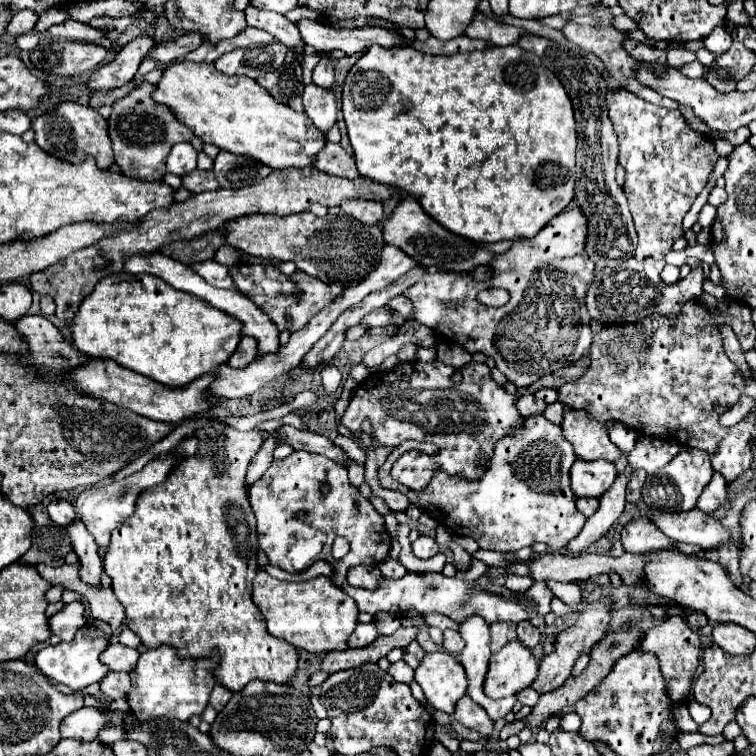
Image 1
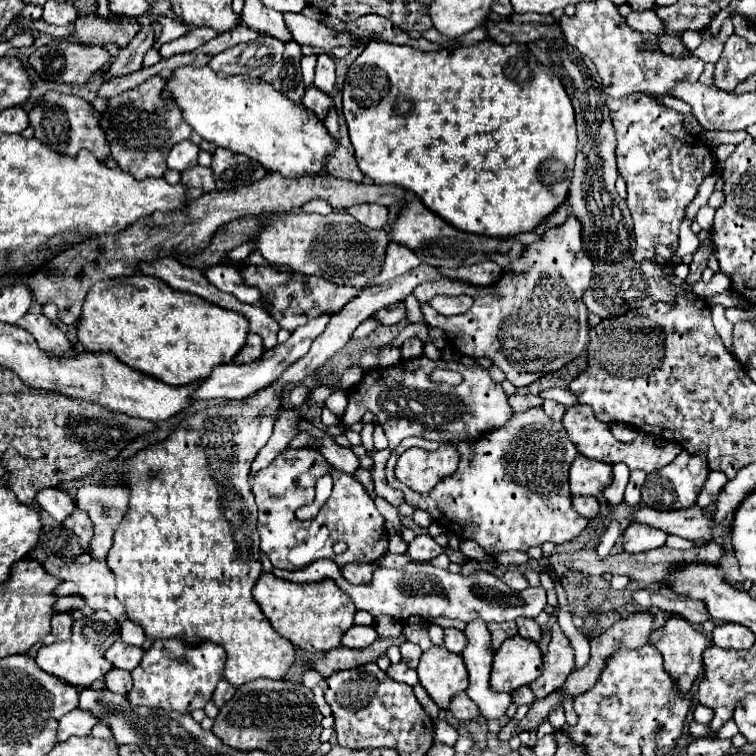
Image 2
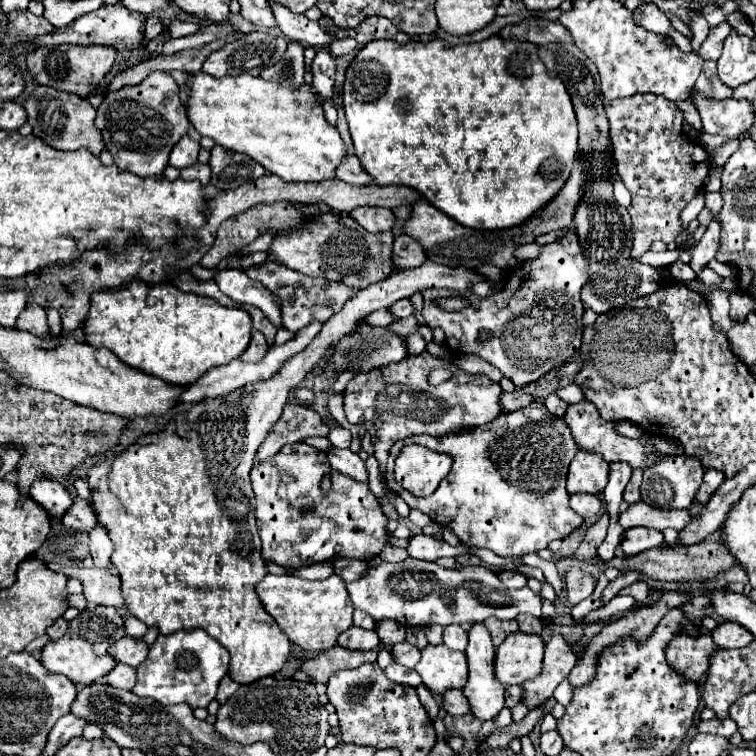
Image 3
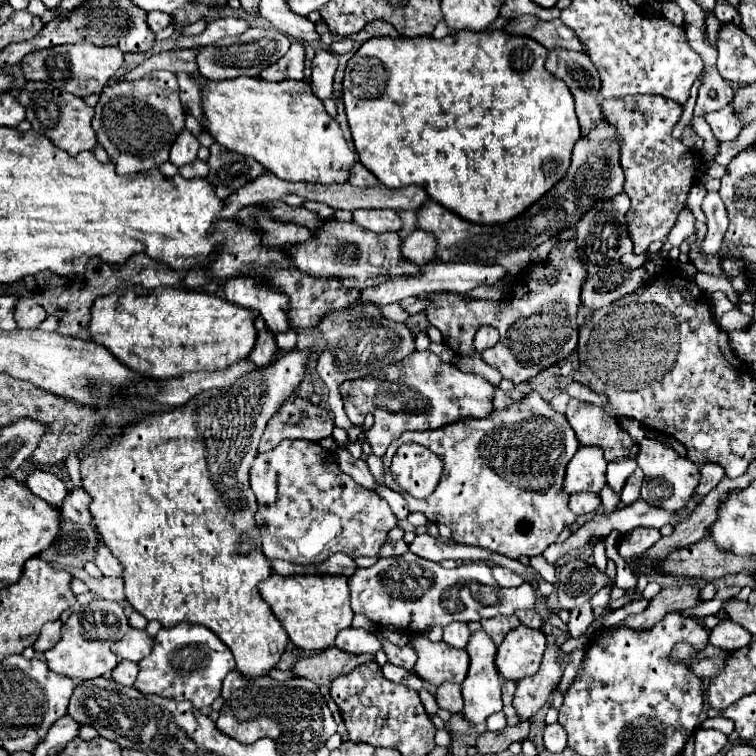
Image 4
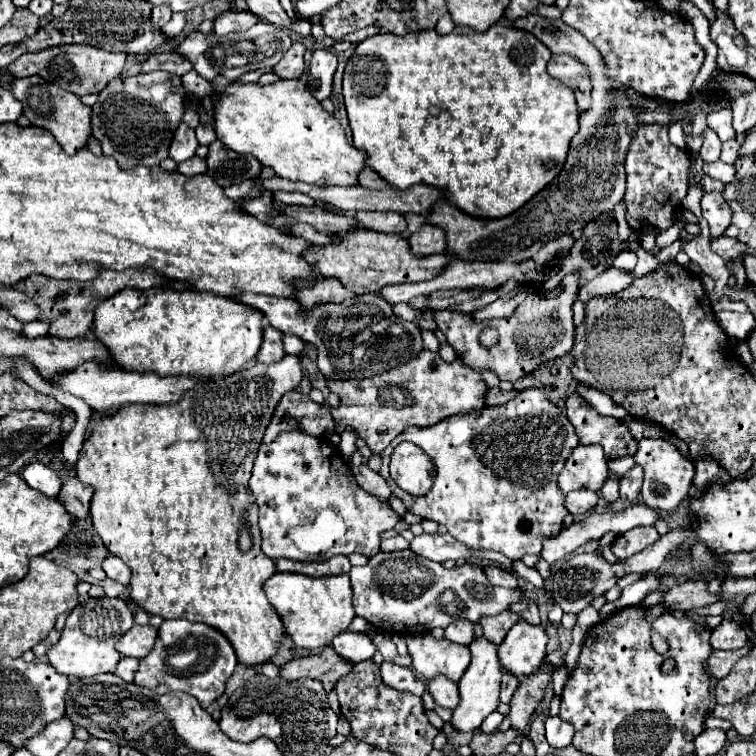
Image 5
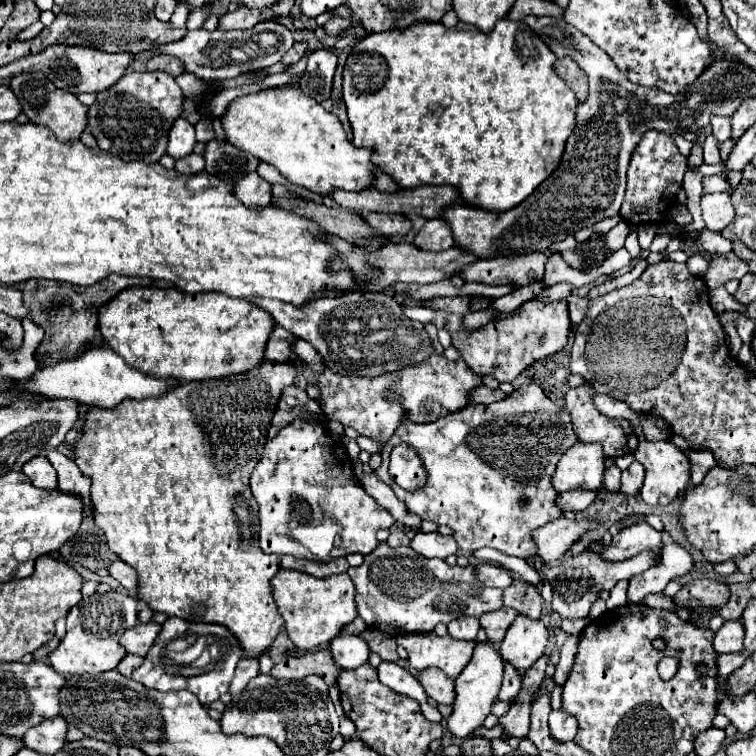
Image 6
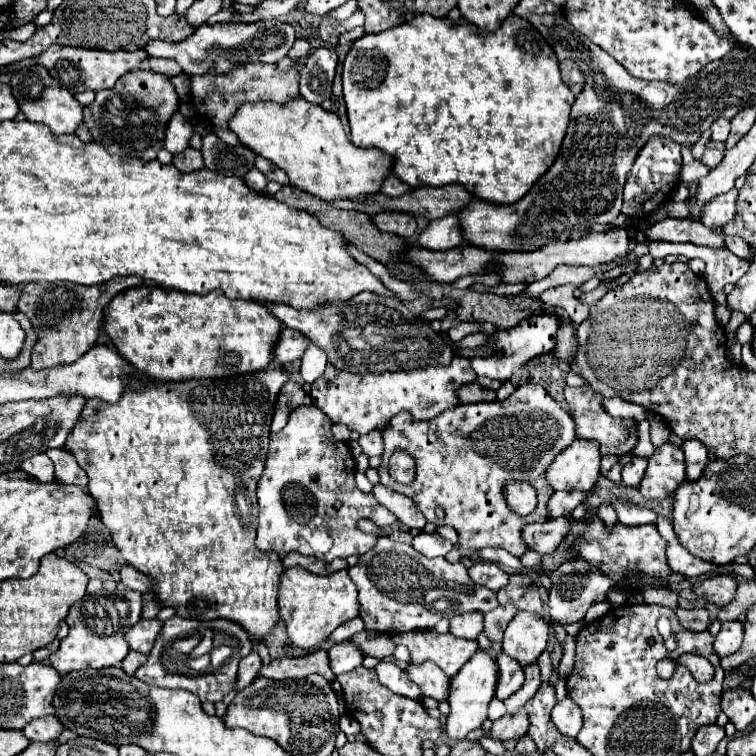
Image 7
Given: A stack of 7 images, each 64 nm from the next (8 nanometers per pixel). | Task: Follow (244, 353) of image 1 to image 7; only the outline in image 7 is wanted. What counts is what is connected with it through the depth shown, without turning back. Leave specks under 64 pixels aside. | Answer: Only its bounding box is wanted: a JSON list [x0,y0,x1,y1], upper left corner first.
[272,328,308,364]

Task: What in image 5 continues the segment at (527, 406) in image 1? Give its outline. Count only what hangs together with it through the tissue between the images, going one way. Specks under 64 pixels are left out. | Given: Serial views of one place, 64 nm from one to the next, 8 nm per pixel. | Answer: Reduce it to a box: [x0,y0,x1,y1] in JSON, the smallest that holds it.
[486,388,518,406]

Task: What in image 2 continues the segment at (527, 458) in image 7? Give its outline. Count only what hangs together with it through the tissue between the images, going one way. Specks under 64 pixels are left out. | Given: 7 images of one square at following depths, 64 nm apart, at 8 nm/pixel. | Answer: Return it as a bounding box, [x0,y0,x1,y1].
[386,408,584,552]

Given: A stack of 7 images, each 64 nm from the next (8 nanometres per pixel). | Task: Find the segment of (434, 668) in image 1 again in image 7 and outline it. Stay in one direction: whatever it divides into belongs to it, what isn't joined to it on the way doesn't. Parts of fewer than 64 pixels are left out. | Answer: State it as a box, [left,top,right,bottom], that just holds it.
[392,630,478,678]

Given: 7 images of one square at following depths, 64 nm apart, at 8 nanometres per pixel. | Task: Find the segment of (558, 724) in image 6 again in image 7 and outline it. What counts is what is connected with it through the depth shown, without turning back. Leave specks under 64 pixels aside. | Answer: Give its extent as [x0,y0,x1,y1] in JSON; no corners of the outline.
[552,698,580,738]

